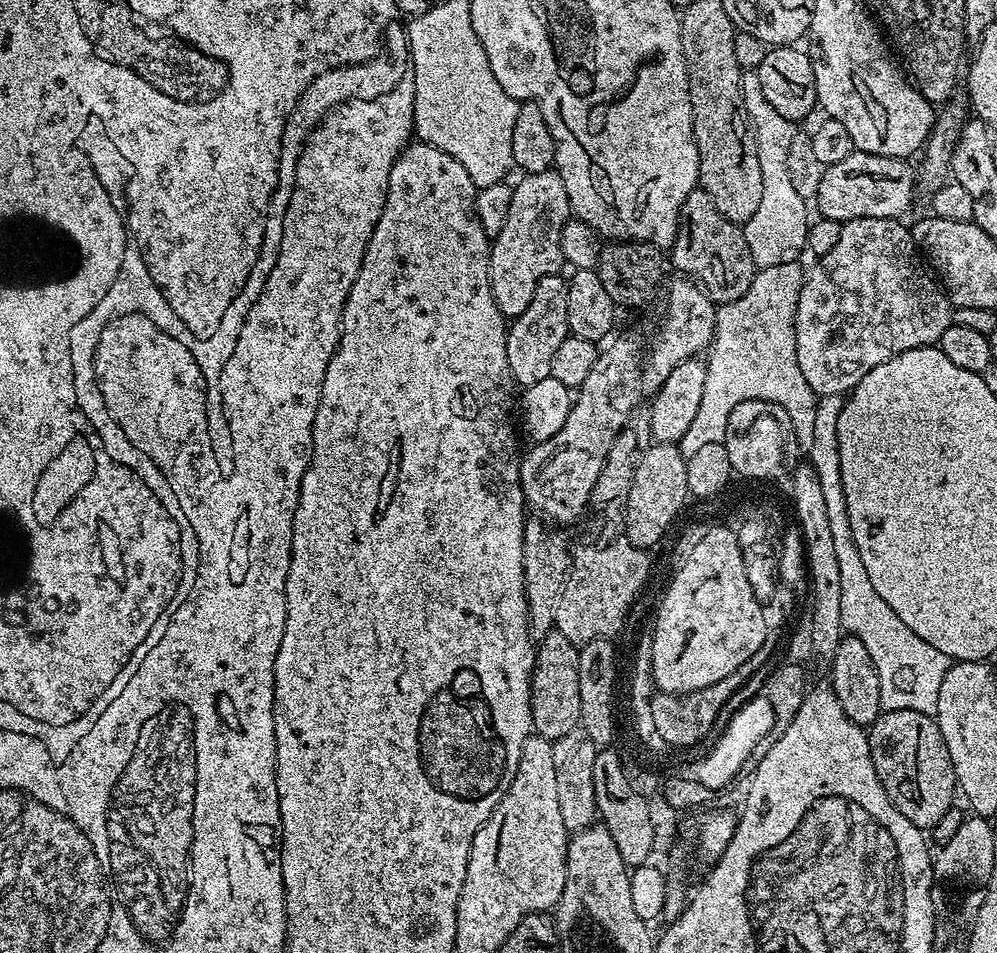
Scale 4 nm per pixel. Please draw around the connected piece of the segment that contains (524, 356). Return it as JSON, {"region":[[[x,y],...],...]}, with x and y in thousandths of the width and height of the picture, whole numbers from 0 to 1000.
{"region":[[[559,288],[544,292],[544,296],[536,300],[536,313],[532,313],[532,321],[528,321],[528,325],[524,325],[524,329],[517,332],[510,340],[508,376],[512,380],[512,392],[518,398],[519,404],[526,407],[536,405],[536,401],[544,401],[544,397],[554,393],[556,371],[572,352],[568,334],[570,294],[564,291]]]}

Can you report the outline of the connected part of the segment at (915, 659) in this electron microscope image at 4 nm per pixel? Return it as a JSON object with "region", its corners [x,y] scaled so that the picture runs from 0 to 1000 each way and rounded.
{"region":[[[832,413],[821,417],[816,434],[816,460],[812,464],[814,482],[812,487],[818,492],[820,504],[828,523],[829,542],[837,560],[838,580],[845,607],[845,659],[850,666],[859,667],[869,678],[873,690],[877,690],[877,703],[881,703],[881,716],[885,720],[883,742],[886,746],[921,745],[938,748],[941,741],[941,726],[953,700],[953,689],[945,682],[937,682],[933,674],[925,674],[889,632],[885,632],[881,619],[865,594],[859,571],[855,568],[855,557],[851,547],[851,536],[845,514],[845,489],[841,466],[842,435],[847,430],[847,416]]]}

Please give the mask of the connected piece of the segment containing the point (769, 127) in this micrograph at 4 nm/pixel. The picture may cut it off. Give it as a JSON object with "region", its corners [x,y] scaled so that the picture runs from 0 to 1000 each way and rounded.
{"region":[[[748,73],[743,77],[744,101],[749,119],[757,132],[760,149],[760,168],[764,179],[764,212],[760,214],[755,229],[744,237],[753,270],[760,281],[778,279],[799,274],[802,264],[809,259],[810,227],[809,211],[794,196],[790,174],[790,157],[798,140],[797,131],[785,124],[775,111],[770,108],[764,95],[764,89],[759,75]]]}

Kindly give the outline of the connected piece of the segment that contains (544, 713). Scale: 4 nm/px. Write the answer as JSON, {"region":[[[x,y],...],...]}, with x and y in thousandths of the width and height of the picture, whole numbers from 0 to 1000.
{"region":[[[555,661],[540,673],[534,716],[534,762],[537,771],[556,778],[582,764],[584,731],[580,724],[582,680],[568,665]]]}

